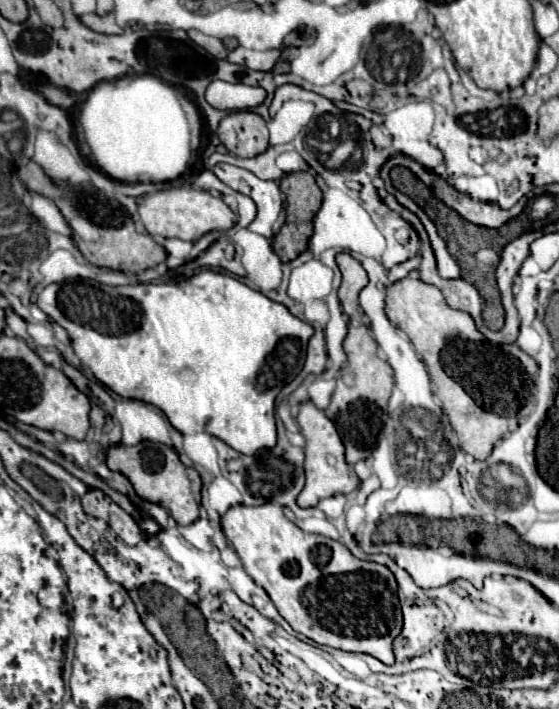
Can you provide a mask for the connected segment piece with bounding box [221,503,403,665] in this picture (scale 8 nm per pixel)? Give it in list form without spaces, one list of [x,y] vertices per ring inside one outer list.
[[[265,503],[259,507],[235,505],[221,517],[221,527],[227,541],[241,557],[249,577],[267,591],[281,617],[297,633],[303,633],[319,645],[329,645],[341,651],[367,653],[377,657],[385,665],[393,665],[395,657],[391,643],[403,627],[401,607],[397,599],[397,583],[393,573],[385,565],[353,557],[351,551],[335,539],[301,531],[294,520],[293,512],[279,503]]]

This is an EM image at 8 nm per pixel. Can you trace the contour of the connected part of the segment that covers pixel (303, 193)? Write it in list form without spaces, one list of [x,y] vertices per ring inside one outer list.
[[[297,171],[297,173],[291,173],[281,179],[281,191],[287,197],[285,199],[285,223],[273,237],[271,245],[273,245],[273,251],[281,257],[281,261],[287,263],[307,249],[307,241],[313,233],[313,217],[321,207],[321,189],[317,187],[313,175],[309,175],[305,171]]]

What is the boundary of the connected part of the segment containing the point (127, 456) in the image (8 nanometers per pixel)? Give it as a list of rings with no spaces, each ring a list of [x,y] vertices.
[[[143,441],[131,447],[121,443],[111,445],[107,453],[107,465],[109,469],[123,473],[131,481],[139,497],[163,505],[179,525],[191,525],[199,517],[197,503],[191,493],[191,481],[187,479],[185,467],[179,461],[173,447],[167,447],[163,443],[153,443],[153,441]]]

